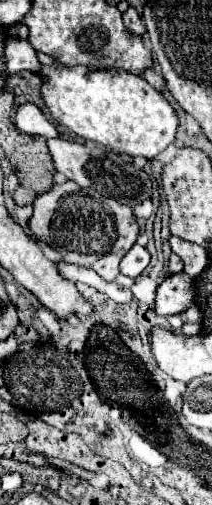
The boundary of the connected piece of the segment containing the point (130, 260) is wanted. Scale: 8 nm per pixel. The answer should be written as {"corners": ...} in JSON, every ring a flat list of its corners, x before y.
{"corners":[[133,244,133,248,121,260,121,274,129,278,137,278,147,268,147,264,149,264,147,248]]}

